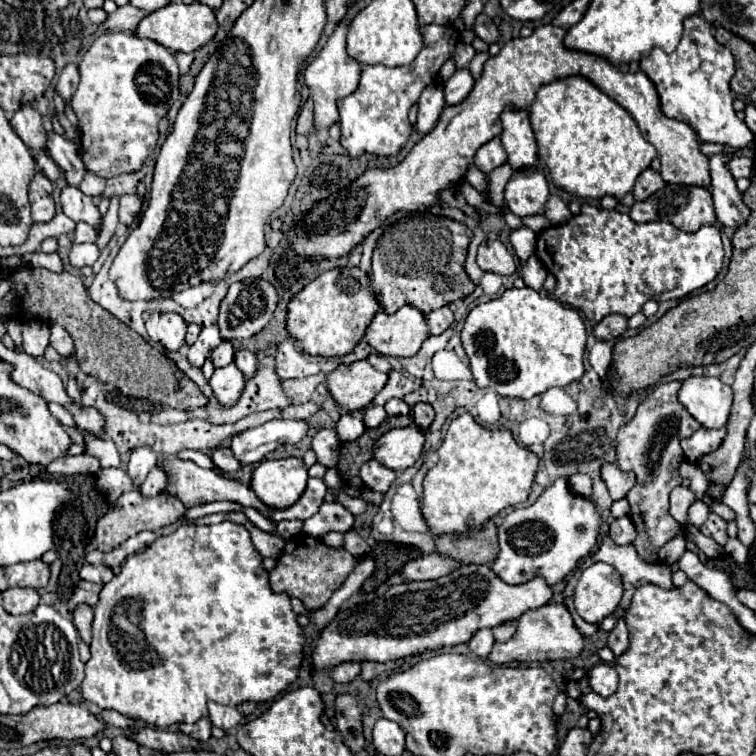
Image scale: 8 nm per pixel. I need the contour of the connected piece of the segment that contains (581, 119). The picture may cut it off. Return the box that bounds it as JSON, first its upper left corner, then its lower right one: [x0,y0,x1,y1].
[529,76,657,198]

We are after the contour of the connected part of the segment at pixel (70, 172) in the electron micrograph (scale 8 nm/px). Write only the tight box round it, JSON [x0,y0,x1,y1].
[47,132,87,188]

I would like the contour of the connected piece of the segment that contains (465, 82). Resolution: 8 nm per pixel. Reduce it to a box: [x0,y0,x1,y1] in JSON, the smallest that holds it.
[443,70,475,104]

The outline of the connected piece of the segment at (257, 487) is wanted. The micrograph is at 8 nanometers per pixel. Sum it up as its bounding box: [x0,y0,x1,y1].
[251,458,307,508]

